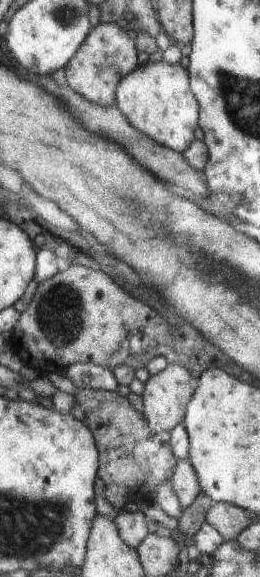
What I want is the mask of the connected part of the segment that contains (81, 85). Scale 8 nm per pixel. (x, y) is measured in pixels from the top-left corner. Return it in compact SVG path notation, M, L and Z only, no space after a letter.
M99 23L96 28L92 28L92 38L84 42L84 50L80 50L80 54L75 54L70 64L66 66L68 87L98 106L114 105L116 86L124 76L128 76L138 66L136 54L138 54L136 46L128 38L126 29L120 27L118 23Z

